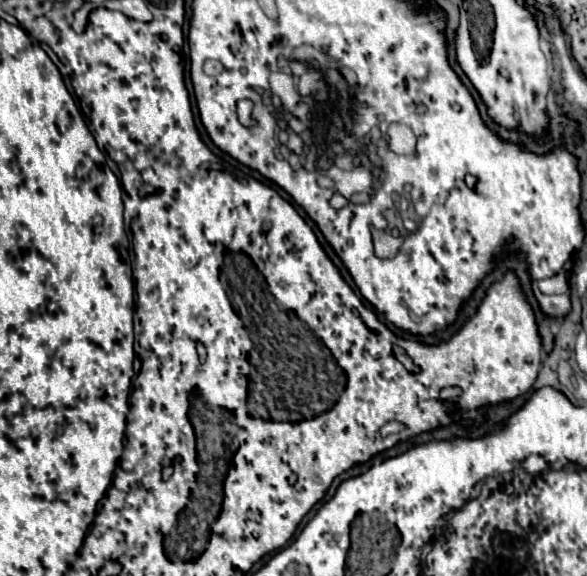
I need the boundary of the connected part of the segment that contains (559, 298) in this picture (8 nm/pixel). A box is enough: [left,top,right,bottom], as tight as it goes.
[532,283,570,319]

